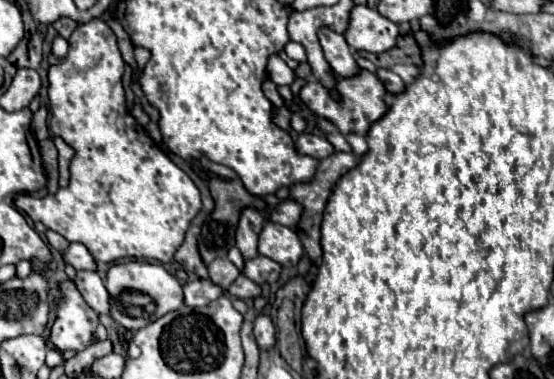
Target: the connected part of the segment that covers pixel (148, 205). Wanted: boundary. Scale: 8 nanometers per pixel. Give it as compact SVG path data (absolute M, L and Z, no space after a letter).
M102 18L80 24L68 38L68 56L62 62L52 62L48 68L50 94L50 132L60 136L76 150L70 164L70 184L54 196L42 200L28 194L16 198L16 206L34 222L42 222L50 230L62 234L68 242L84 244L96 260L116 262L122 258L152 258L162 264L174 260L176 250L184 242L192 218L200 212L200 192L194 182L142 132L134 116L128 112L122 88L124 60L120 56L116 36Z

